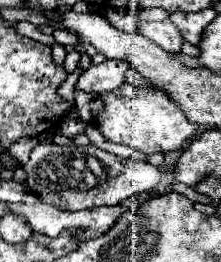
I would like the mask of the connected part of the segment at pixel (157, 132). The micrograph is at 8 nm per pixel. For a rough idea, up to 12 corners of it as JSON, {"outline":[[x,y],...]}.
{"outline":[[164,92],[102,94],[96,126],[146,156],[178,150],[198,130]]}

